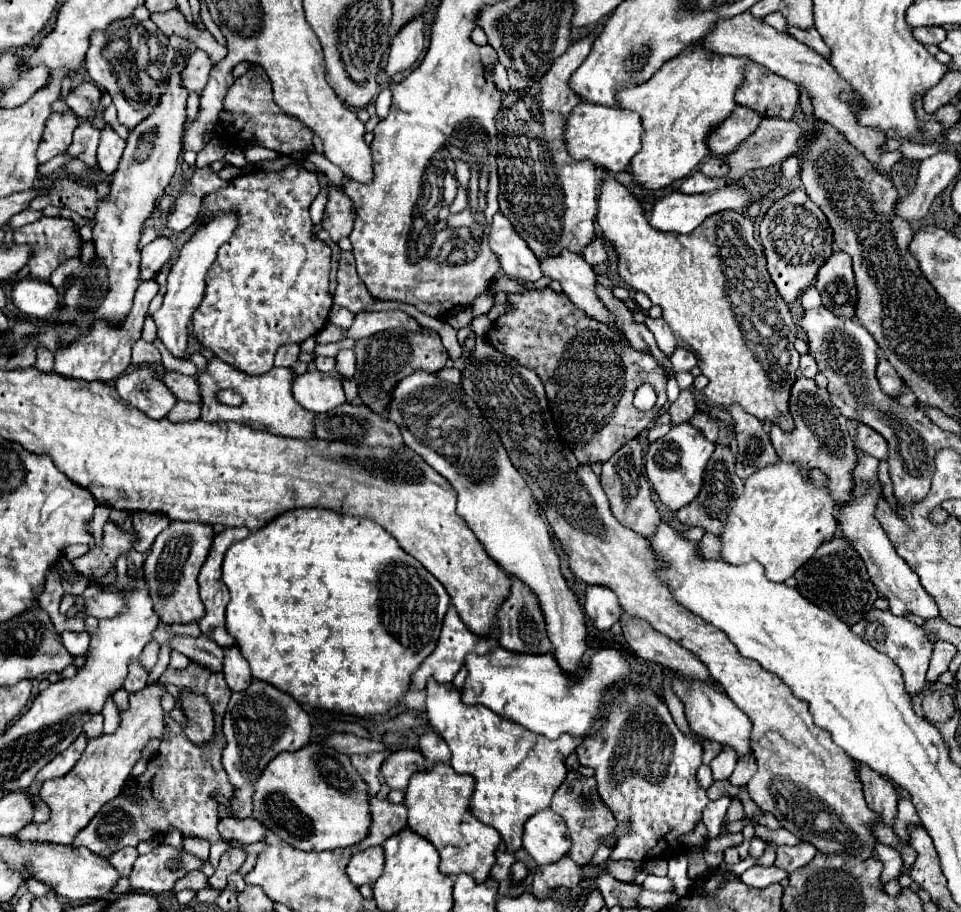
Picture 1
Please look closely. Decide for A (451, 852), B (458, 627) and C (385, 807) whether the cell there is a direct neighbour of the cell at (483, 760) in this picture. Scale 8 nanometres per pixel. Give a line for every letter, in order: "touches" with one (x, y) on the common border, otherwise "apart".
A: touches (469, 799)
B: touches (442, 683)
C: apart

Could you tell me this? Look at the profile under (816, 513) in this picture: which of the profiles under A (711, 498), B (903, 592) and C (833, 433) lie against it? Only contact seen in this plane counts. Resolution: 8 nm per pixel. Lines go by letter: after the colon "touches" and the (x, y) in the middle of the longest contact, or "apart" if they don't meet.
A: touches (731, 507)
B: touches (836, 516)
C: touches (807, 474)

